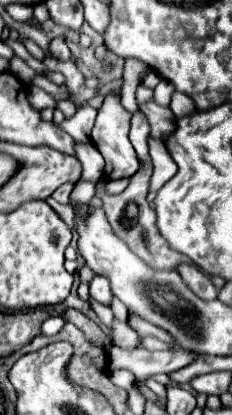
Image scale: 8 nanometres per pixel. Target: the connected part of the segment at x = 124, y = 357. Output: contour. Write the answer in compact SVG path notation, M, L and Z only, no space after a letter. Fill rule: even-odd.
M111 346L111 350L109 350L111 368L127 368L139 380L145 380L153 374L175 372L175 370L191 364L193 358L195 358L195 354L185 352L181 348L175 348L173 352L149 352L143 346L137 346L131 350L121 350L117 346Z

